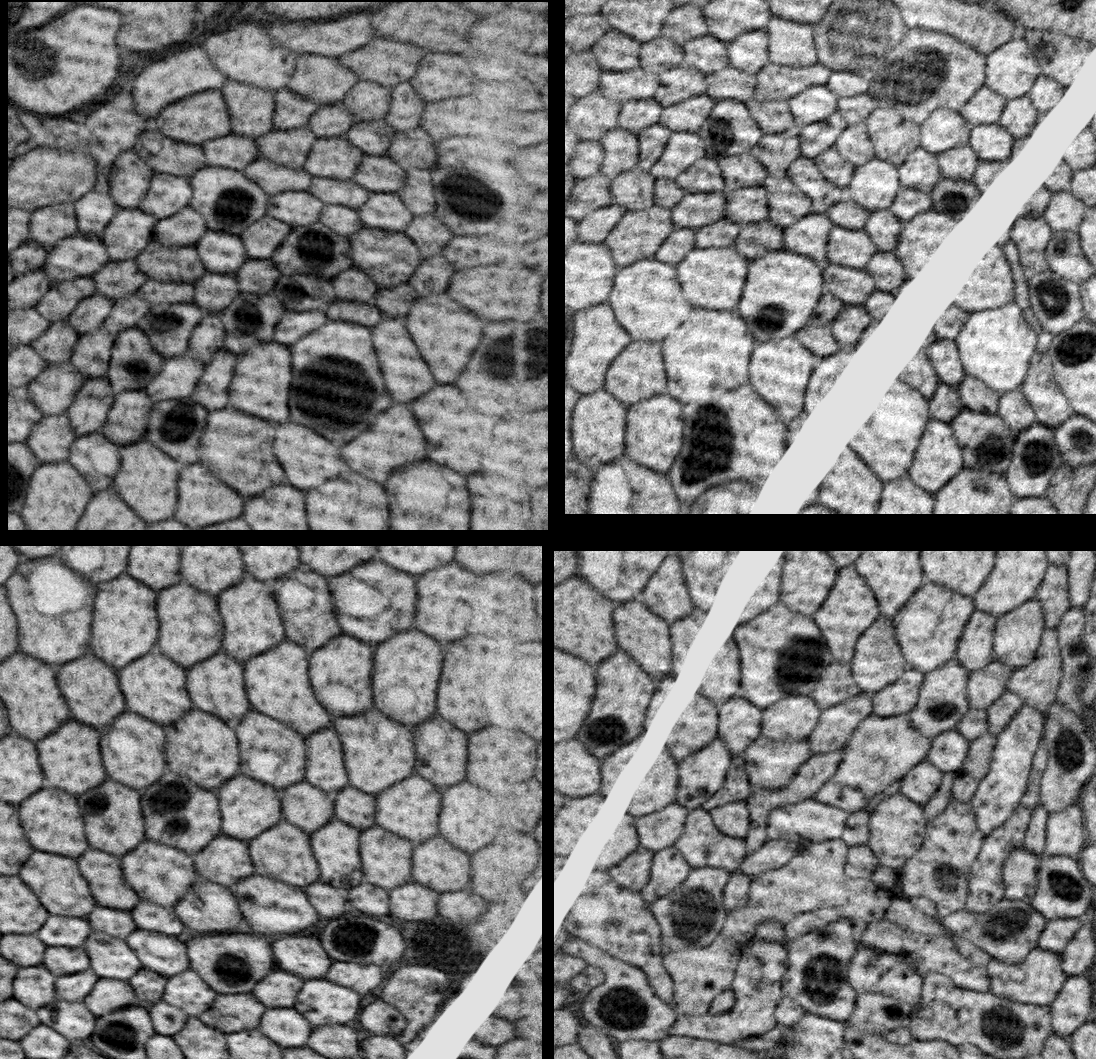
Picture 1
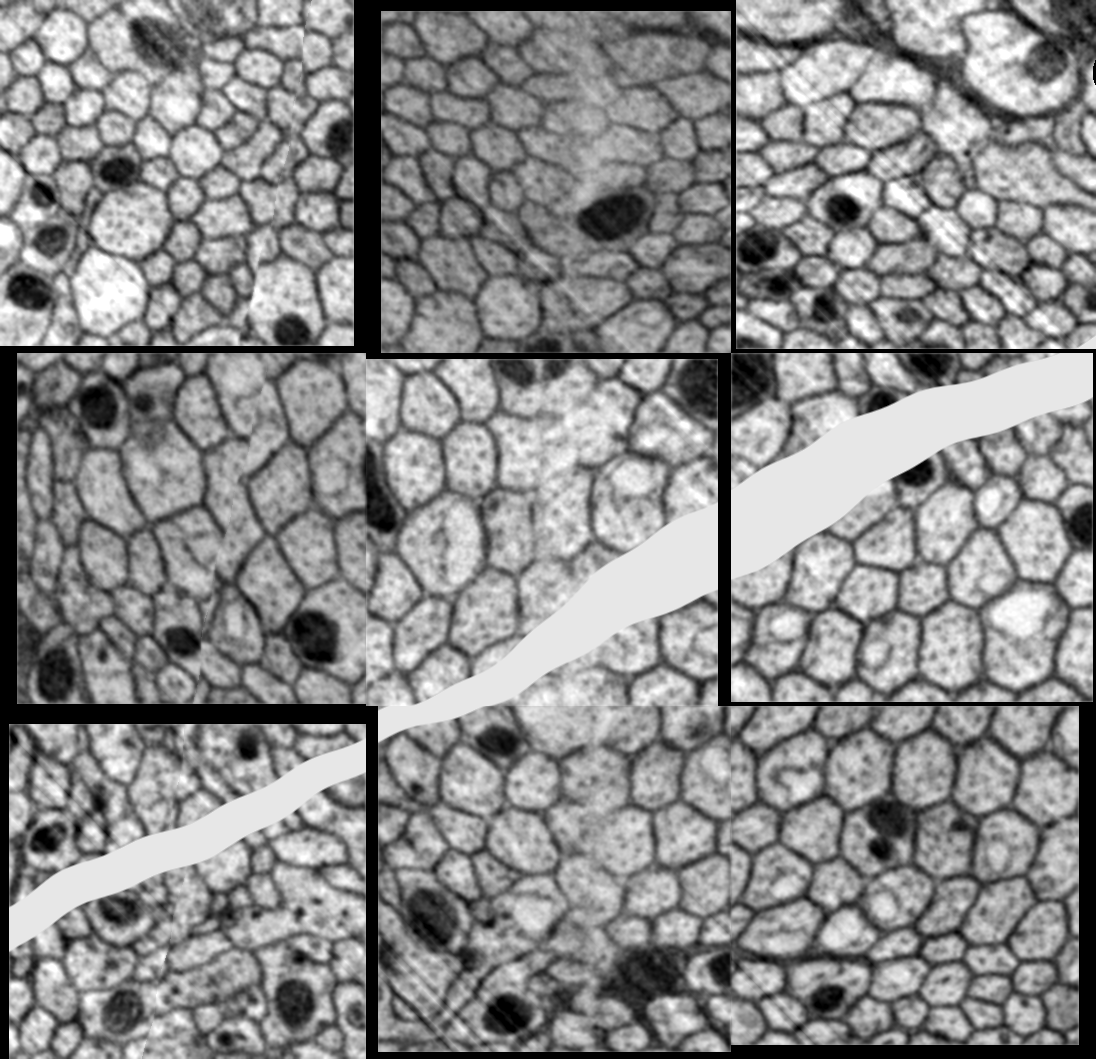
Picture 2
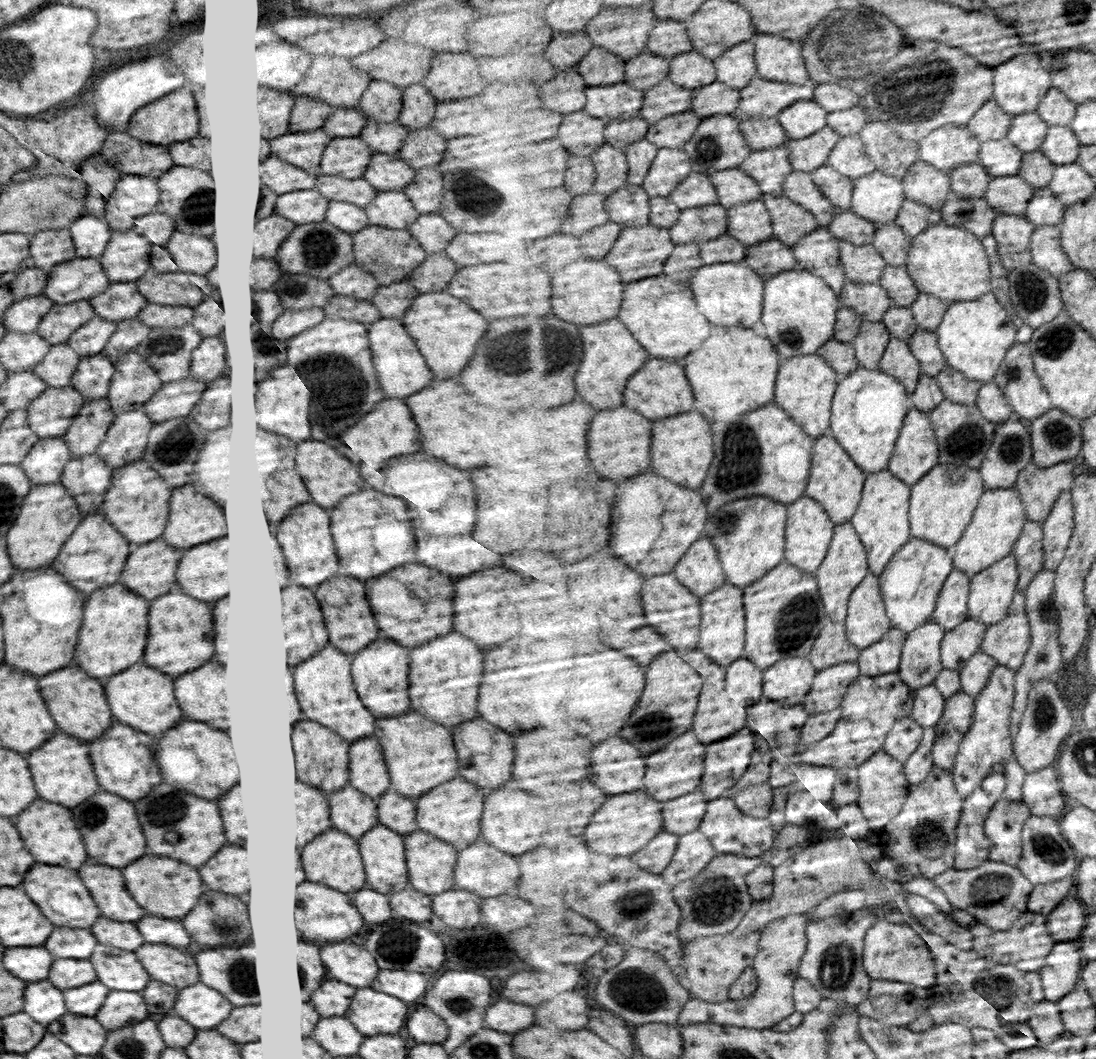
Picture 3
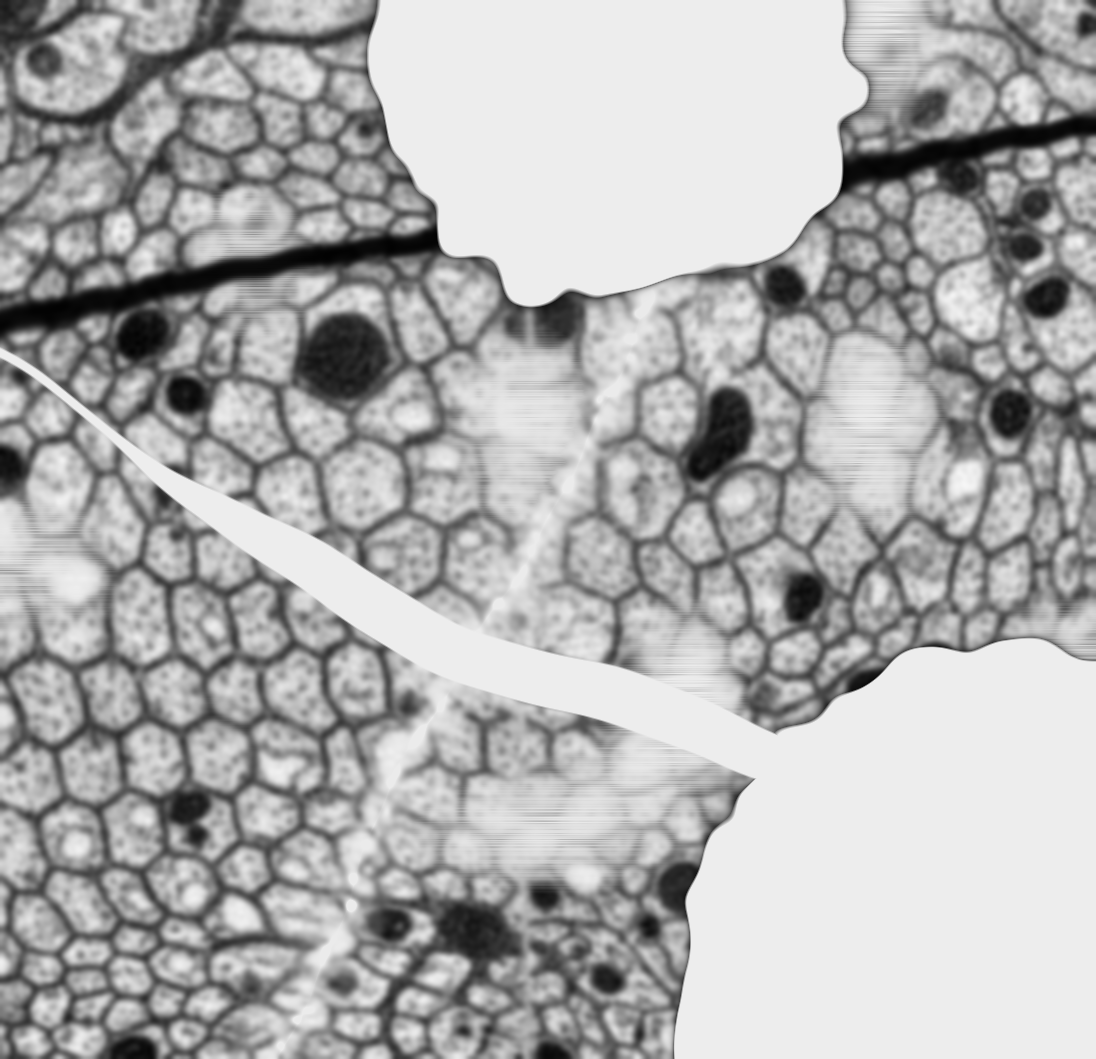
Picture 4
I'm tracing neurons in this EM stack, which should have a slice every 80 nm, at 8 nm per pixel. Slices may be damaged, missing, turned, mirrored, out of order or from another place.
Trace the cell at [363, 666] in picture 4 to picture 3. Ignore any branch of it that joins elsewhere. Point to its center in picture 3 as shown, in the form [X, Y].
[379, 673]

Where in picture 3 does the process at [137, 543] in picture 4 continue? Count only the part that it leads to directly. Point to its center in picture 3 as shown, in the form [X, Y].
[92, 557]

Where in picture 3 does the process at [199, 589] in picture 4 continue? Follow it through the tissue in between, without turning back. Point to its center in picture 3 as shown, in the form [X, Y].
[180, 634]

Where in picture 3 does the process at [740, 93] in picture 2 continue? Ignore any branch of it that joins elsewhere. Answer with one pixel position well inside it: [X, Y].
[333, 80]

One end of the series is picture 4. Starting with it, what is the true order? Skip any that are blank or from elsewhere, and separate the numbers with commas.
4, 2, 1, 3

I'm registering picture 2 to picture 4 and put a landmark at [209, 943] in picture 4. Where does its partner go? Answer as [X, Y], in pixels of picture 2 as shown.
[866, 955]

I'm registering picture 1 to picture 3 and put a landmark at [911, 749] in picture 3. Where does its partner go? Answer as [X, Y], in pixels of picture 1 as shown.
[929, 789]

